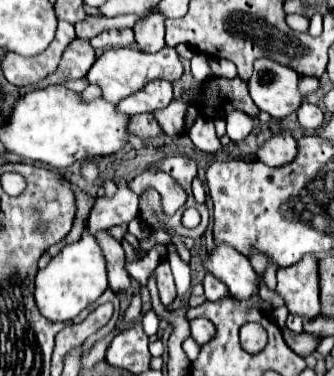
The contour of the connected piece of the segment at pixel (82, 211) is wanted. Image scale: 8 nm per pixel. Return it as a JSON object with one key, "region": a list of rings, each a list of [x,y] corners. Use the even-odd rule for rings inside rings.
{"region":[[[70,184],[70,188],[72,188],[74,198],[76,198],[76,218],[74,218],[74,226],[72,226],[72,230],[66,234],[66,238],[62,238],[58,244],[54,244],[54,246],[48,250],[52,256],[56,256],[66,244],[72,244],[72,242],[80,240],[80,234],[82,234],[84,222],[88,220],[90,210],[94,208],[94,204],[96,204],[96,200],[98,200],[96,194],[86,192],[86,190],[78,188],[78,186],[74,186],[74,184]]]}

